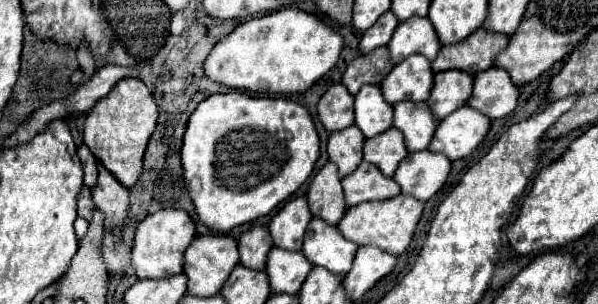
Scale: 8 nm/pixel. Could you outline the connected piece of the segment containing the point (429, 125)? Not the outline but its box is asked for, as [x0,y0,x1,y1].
[394,101,438,153]

